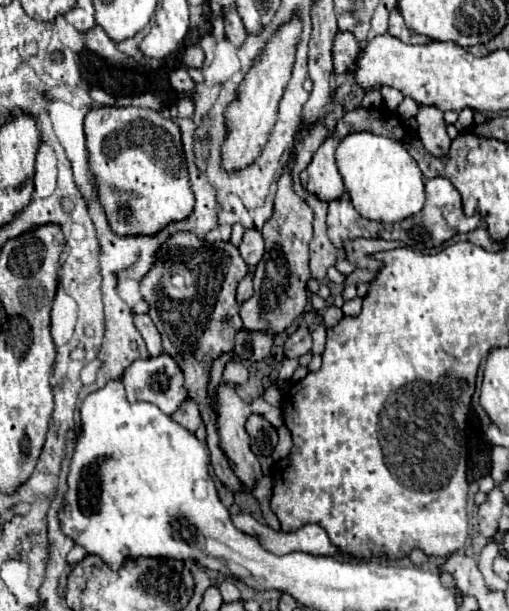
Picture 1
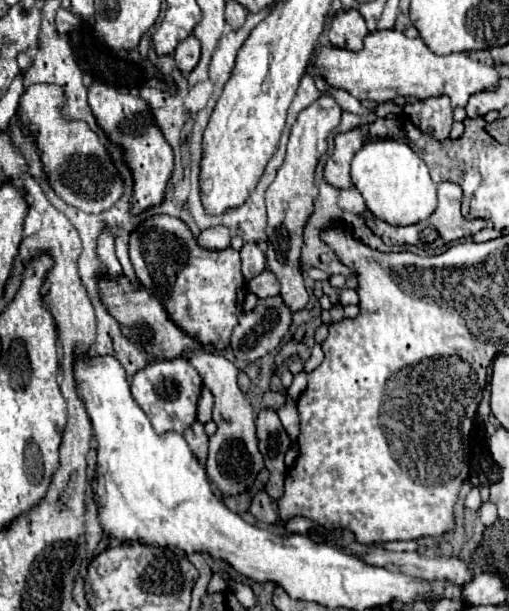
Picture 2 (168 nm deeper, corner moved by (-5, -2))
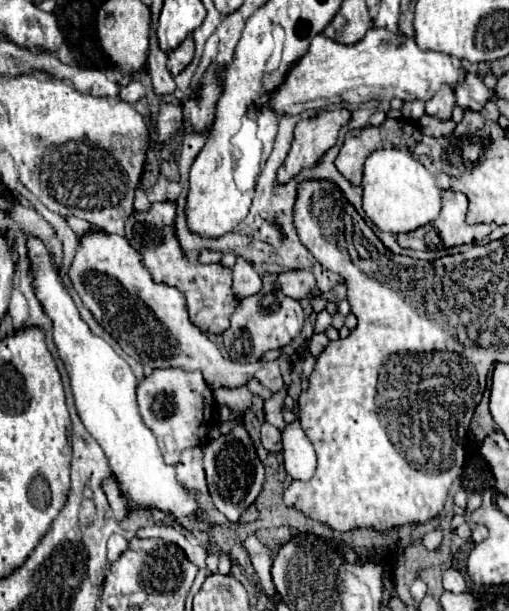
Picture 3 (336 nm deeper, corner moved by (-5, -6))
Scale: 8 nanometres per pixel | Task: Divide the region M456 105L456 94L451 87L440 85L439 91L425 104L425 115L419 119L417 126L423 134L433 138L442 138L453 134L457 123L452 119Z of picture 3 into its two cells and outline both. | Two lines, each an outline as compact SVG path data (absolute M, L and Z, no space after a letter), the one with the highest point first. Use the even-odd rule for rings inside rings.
M440 85L439 91L425 104L425 115L434 116L441 122L452 119L452 113L456 105L456 94L451 87Z
M424 115L417 122L417 126L422 130L423 134L433 138L442 138L453 134L457 123L453 119L441 122L434 116Z

